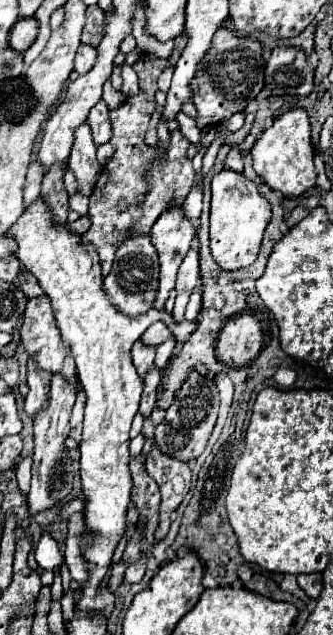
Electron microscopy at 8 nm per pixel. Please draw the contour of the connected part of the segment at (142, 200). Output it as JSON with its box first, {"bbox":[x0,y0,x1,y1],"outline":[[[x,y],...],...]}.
{"bbox":[81,35,195,277],"outline":[[[179,35],[175,39],[175,49],[169,61],[151,57],[151,55],[141,55],[137,59],[137,63],[133,65],[133,69],[139,75],[139,95],[133,99],[127,99],[121,107],[117,107],[115,111],[109,113],[111,119],[111,145],[115,147],[113,157],[103,165],[103,171],[99,175],[99,181],[95,185],[95,191],[89,199],[89,219],[91,219],[91,227],[87,233],[83,233],[81,241],[83,245],[93,245],[99,259],[101,259],[101,273],[103,277],[111,271],[113,265],[113,257],[115,257],[115,249],[121,243],[123,235],[133,229],[139,233],[149,233],[149,229],[153,227],[153,223],[157,221],[159,213],[163,209],[167,209],[167,205],[171,201],[175,203],[183,203],[193,181],[195,181],[195,169],[191,165],[191,159],[187,157],[187,147],[189,141],[179,133],[173,131],[171,133],[171,143],[169,149],[165,153],[165,163],[157,163],[151,169],[149,181],[145,179],[145,173],[149,169],[149,163],[153,161],[153,157],[157,155],[153,147],[145,145],[145,131],[147,131],[147,123],[151,113],[155,111],[157,103],[155,103],[155,91],[157,91],[157,77],[163,71],[163,67],[167,65],[175,65],[179,59],[179,51],[185,45],[185,37]]]}

